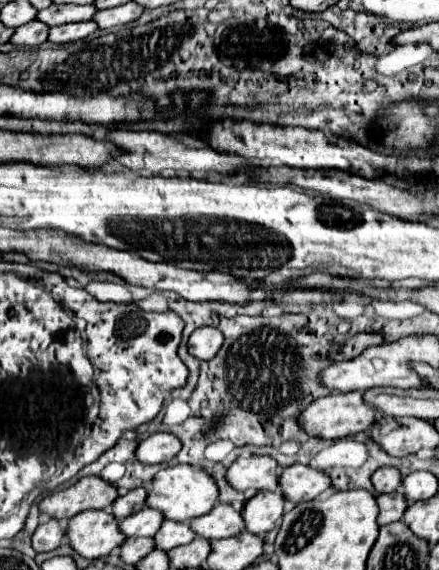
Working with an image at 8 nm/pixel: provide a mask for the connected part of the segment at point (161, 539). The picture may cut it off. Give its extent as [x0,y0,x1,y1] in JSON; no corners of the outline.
[154,521,196,551]

